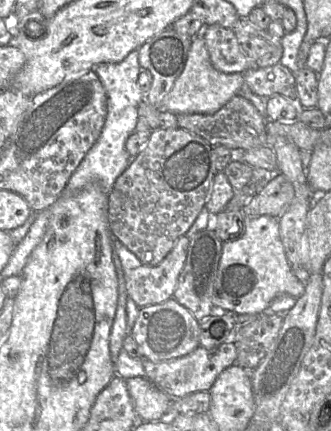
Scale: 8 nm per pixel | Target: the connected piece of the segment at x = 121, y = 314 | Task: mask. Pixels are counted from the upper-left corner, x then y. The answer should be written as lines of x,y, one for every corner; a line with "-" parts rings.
114,243
112,250
112,259
115,266
115,271
118,278
118,300
117,308
114,316
111,333
110,333
110,353
113,363
118,359
118,355
122,349
123,340
127,335
126,324
126,304
128,300
128,293
124,280
124,272
120,263
119,257
115,251

